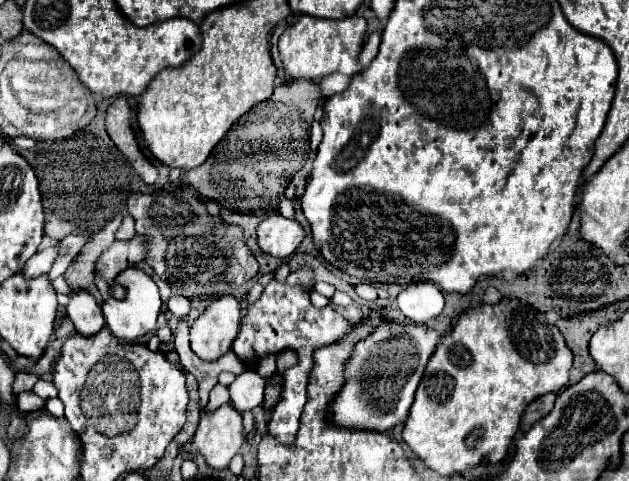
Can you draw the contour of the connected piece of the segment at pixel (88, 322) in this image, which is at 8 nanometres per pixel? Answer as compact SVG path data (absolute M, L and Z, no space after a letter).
M84 289L70 295L70 303L66 309L68 309L68 317L72 319L80 335L94 335L104 327L104 315L98 303Z

